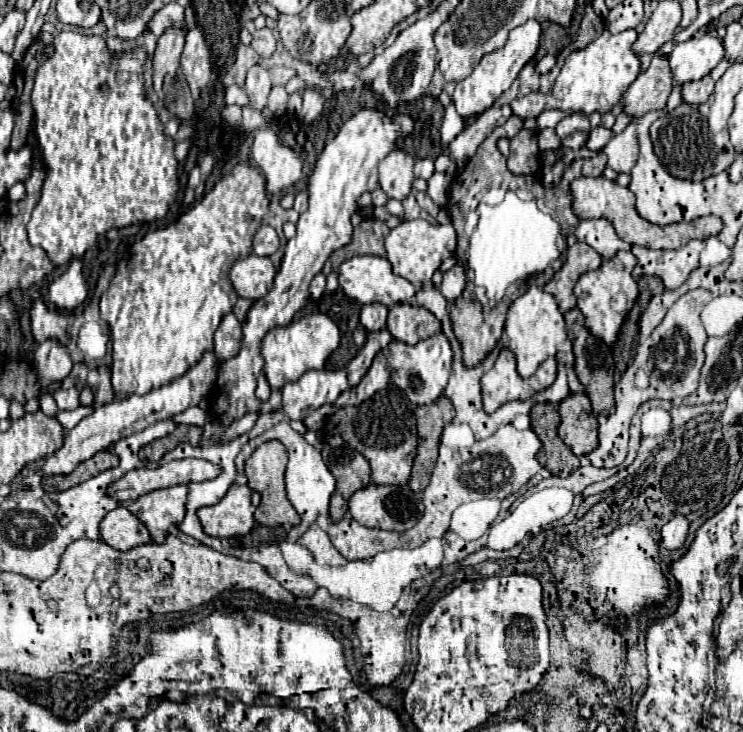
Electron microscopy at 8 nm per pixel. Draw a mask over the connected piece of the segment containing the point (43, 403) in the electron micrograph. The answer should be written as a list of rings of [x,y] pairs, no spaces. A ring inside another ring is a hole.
[[[42,394],[40,396],[40,410],[46,416],[56,416],[58,414],[58,406],[56,406],[56,402],[54,402],[54,398],[50,394]]]

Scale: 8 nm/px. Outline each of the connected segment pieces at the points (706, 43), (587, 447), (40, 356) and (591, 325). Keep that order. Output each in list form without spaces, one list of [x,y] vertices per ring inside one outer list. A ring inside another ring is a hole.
[[[696,34],[686,42],[674,46],[670,54],[670,68],[678,84],[700,80],[710,74],[724,58],[724,46],[716,36]]]
[[[584,392],[570,394],[558,408],[562,422],[558,426],[560,438],[572,448],[576,456],[590,454],[598,446],[598,420],[592,414],[590,398]]]
[[[46,340],[42,344],[36,344],[34,366],[38,372],[42,392],[46,392],[46,386],[50,386],[54,382],[62,382],[70,374],[70,370],[72,370],[70,352],[60,342]]]
[[[618,252],[612,260],[604,260],[598,270],[582,274],[582,278],[574,288],[574,294],[578,298],[578,308],[586,318],[586,328],[596,338],[604,340],[608,346],[616,344],[618,330],[638,298],[638,286],[632,278],[634,266],[636,266],[636,258],[632,252]]]

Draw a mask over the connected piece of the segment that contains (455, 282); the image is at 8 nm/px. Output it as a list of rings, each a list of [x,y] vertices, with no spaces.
[[[458,262],[452,270],[444,272],[444,280],[442,280],[442,286],[440,286],[440,292],[442,296],[448,300],[448,302],[454,302],[462,290],[464,290],[464,284],[466,284],[466,276],[464,276],[464,268],[462,264]]]

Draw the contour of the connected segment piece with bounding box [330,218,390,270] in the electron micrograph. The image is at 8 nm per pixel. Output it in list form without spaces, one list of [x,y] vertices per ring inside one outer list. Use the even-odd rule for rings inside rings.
[[[364,218],[360,226],[354,228],[354,238],[348,246],[336,250],[330,256],[332,268],[338,270],[338,266],[342,262],[346,262],[346,258],[354,258],[354,256],[362,256],[362,254],[372,254],[372,256],[384,256],[384,238],[390,232],[390,228],[384,222],[378,222],[376,218]]]

